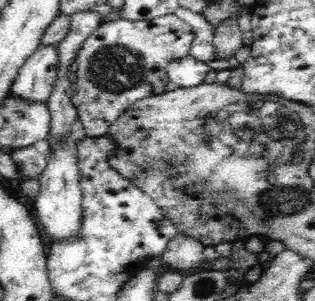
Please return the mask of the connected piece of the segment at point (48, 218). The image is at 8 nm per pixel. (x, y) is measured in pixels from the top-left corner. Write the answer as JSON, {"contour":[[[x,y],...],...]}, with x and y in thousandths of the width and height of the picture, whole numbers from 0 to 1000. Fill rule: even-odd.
{"contour":[[[225,462],[159,482],[159,518],[140,571],[121,585],[127,631],[108,661],[114,731],[165,804],[219,804],[260,764],[260,628],[241,538],[241,475]]]}

